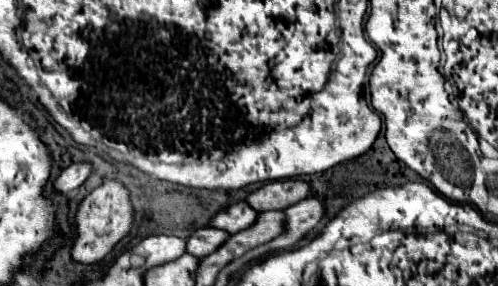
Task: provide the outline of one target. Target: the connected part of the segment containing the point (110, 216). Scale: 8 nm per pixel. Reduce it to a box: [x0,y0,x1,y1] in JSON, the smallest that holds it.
[72,179,134,265]

